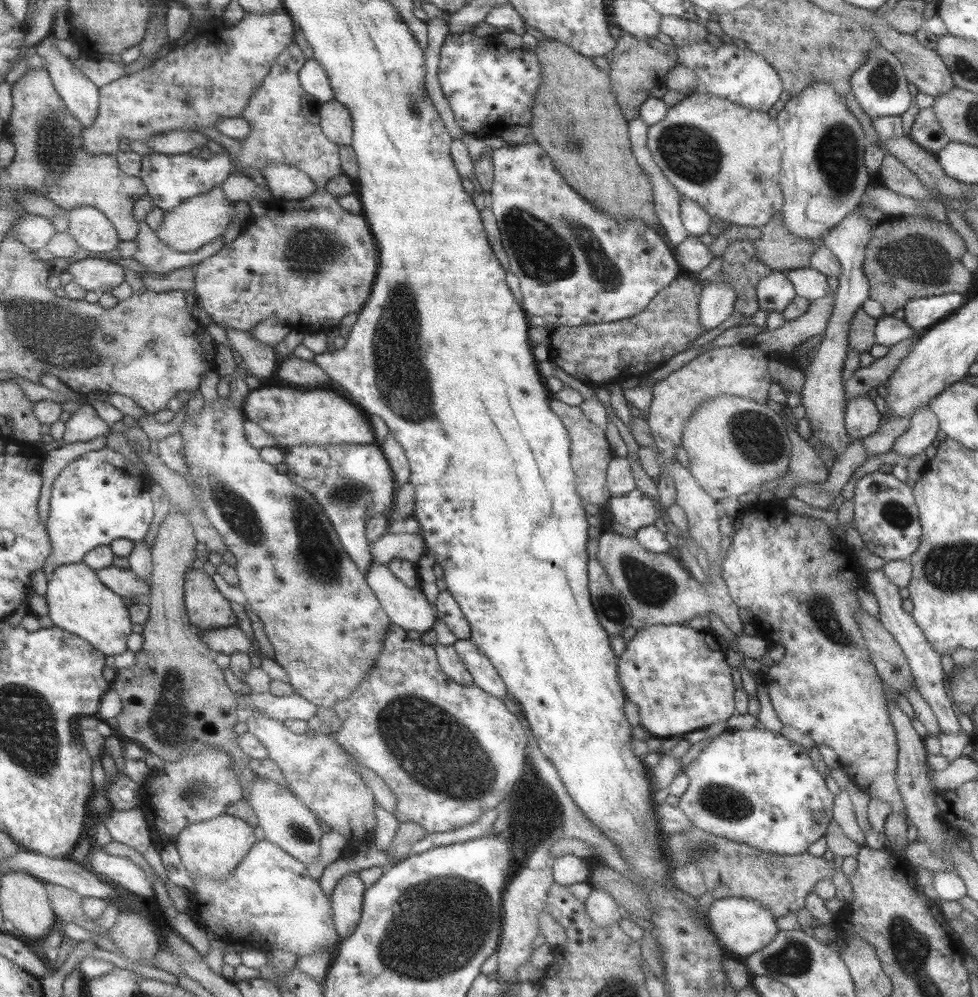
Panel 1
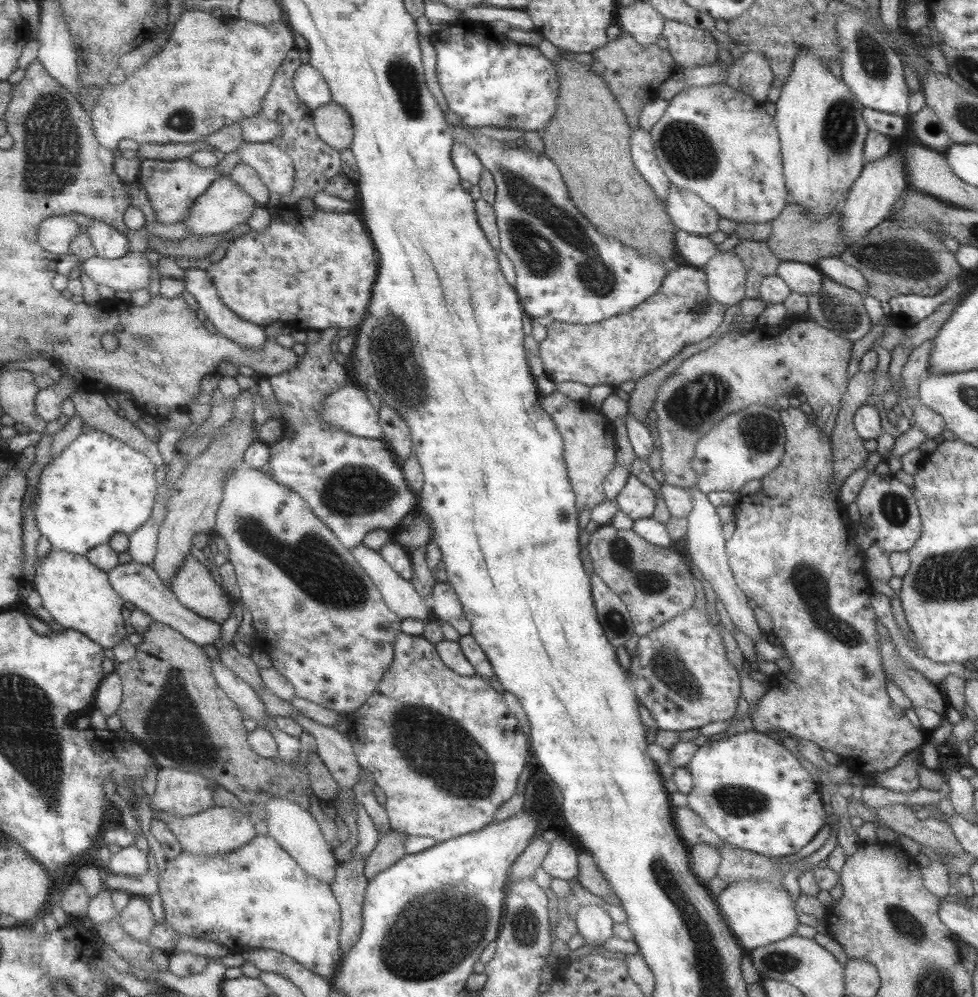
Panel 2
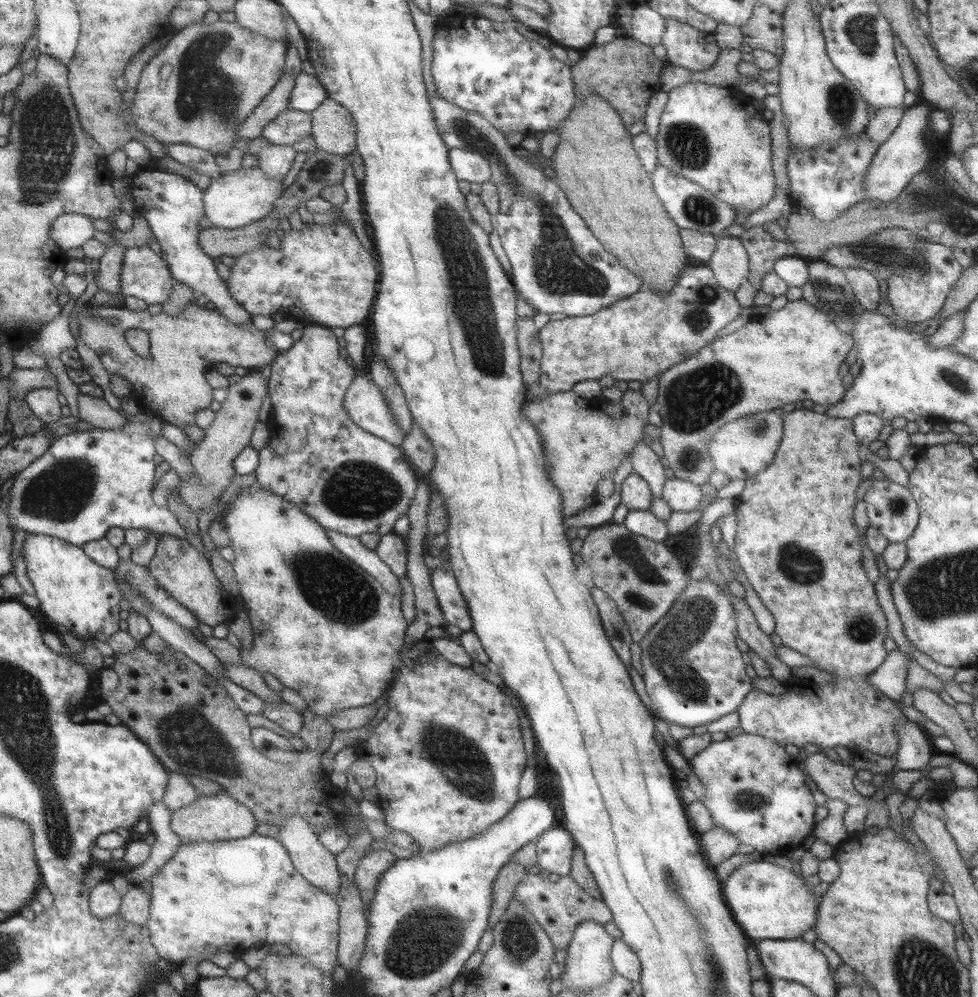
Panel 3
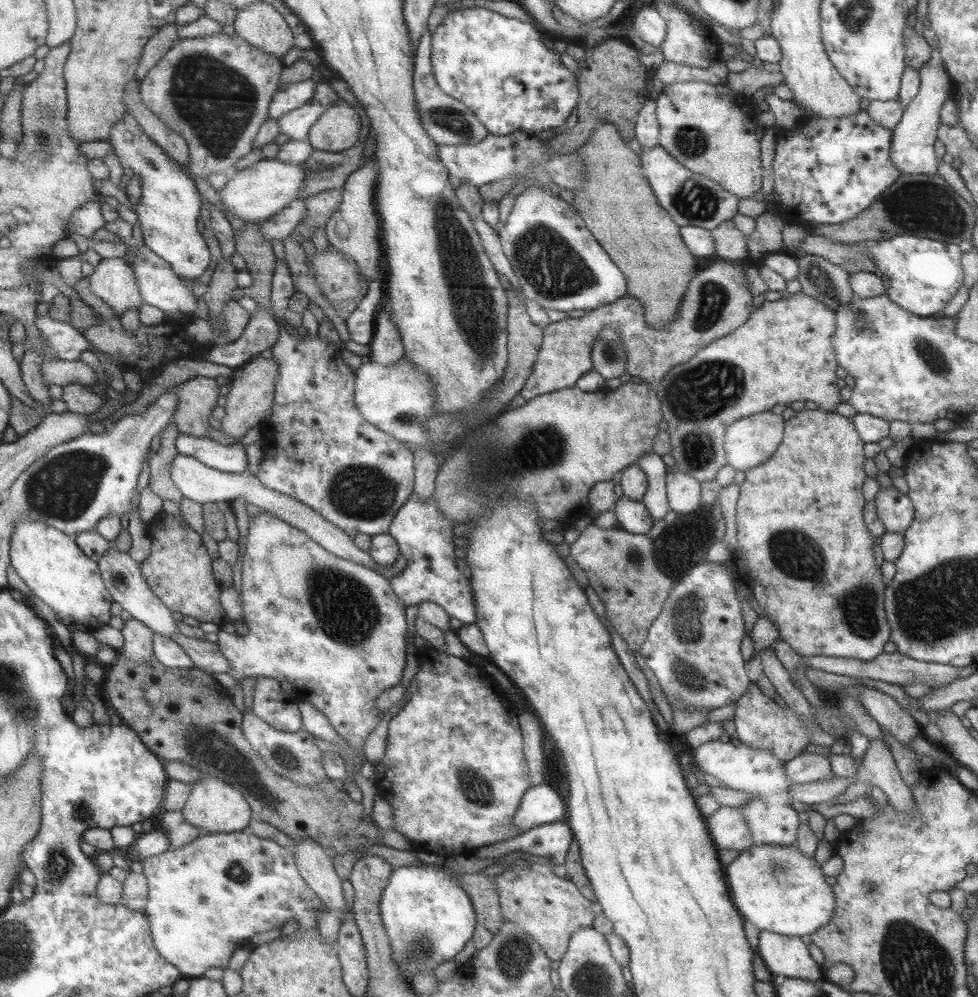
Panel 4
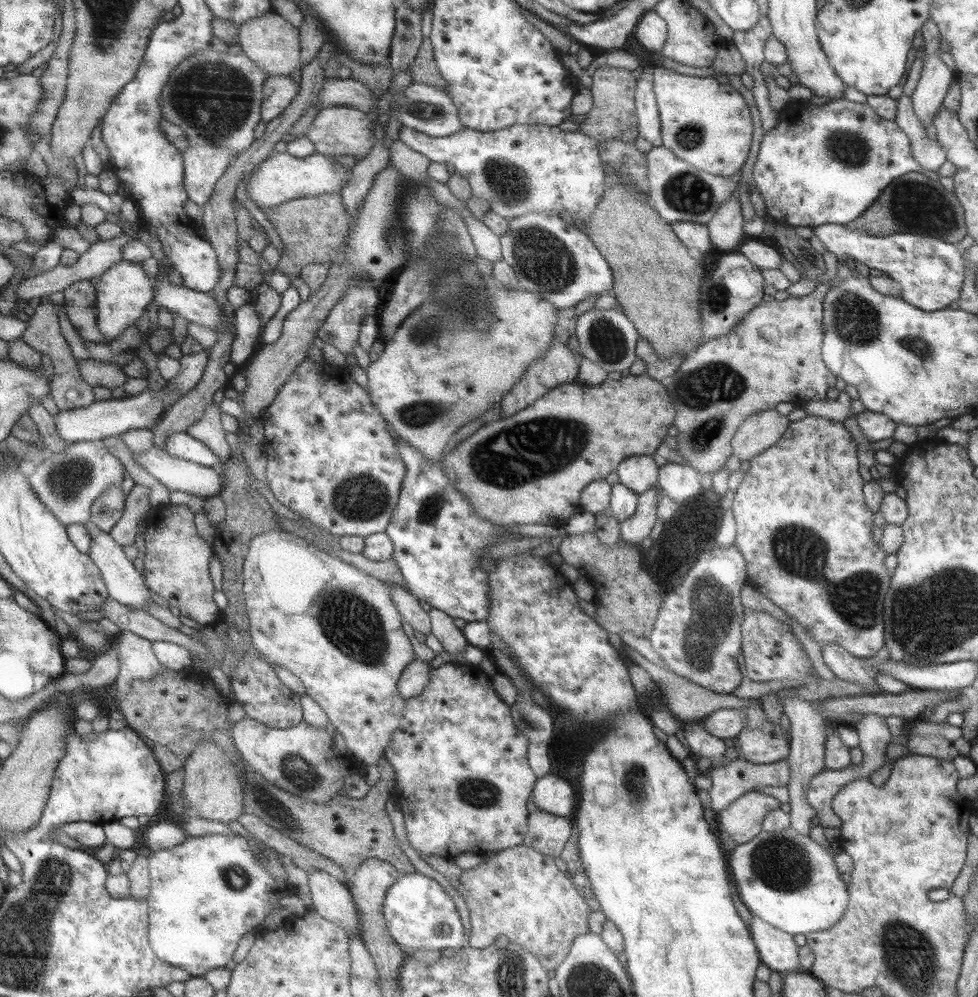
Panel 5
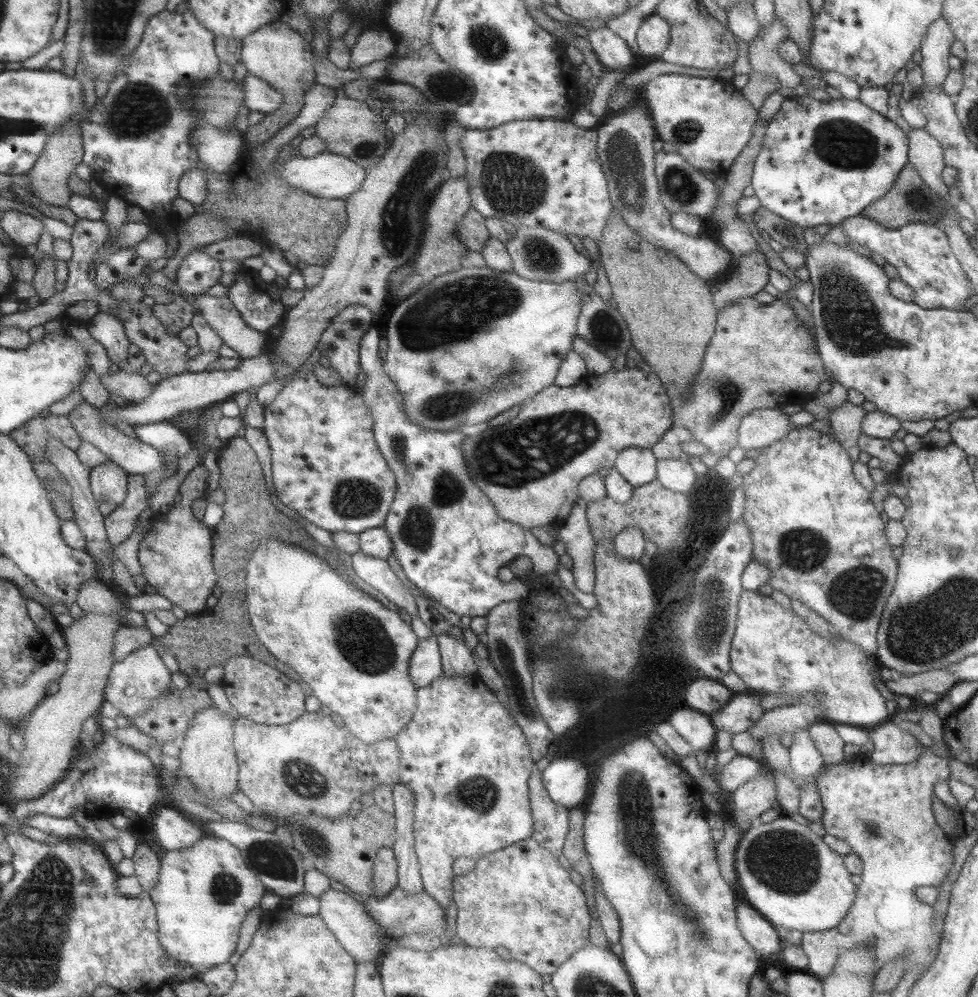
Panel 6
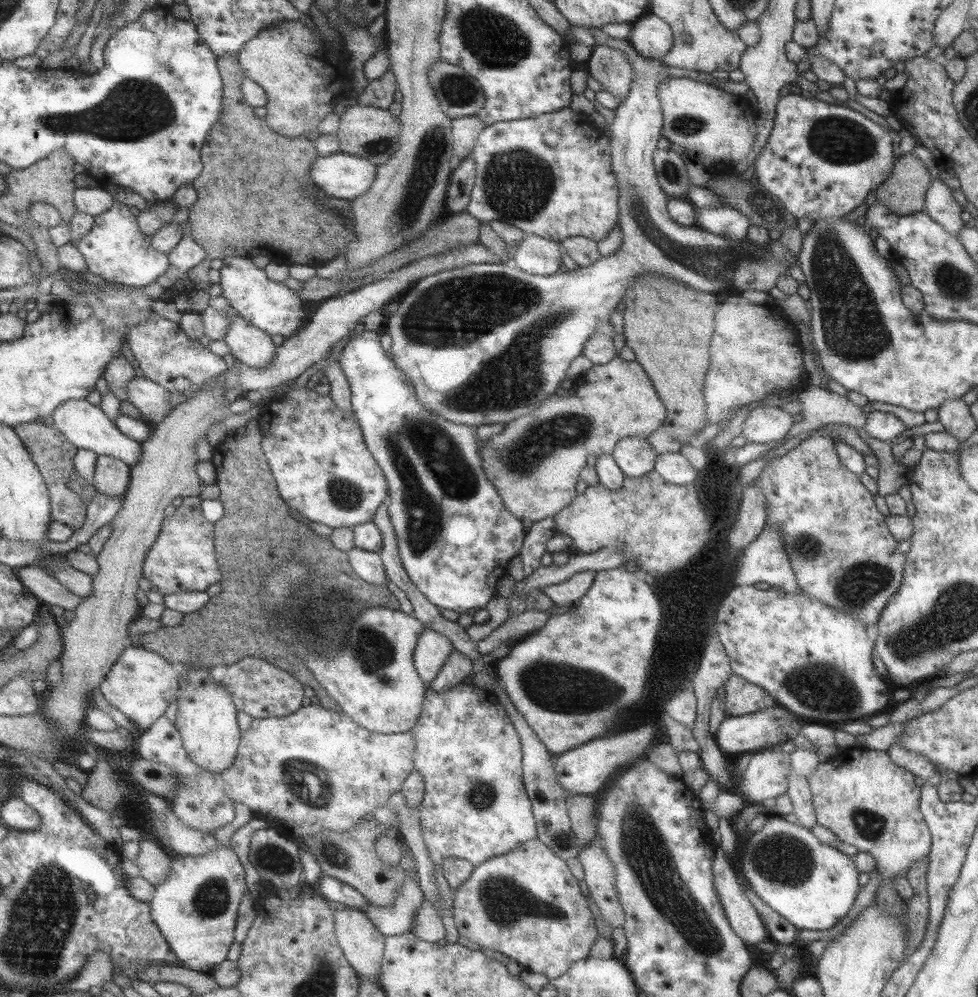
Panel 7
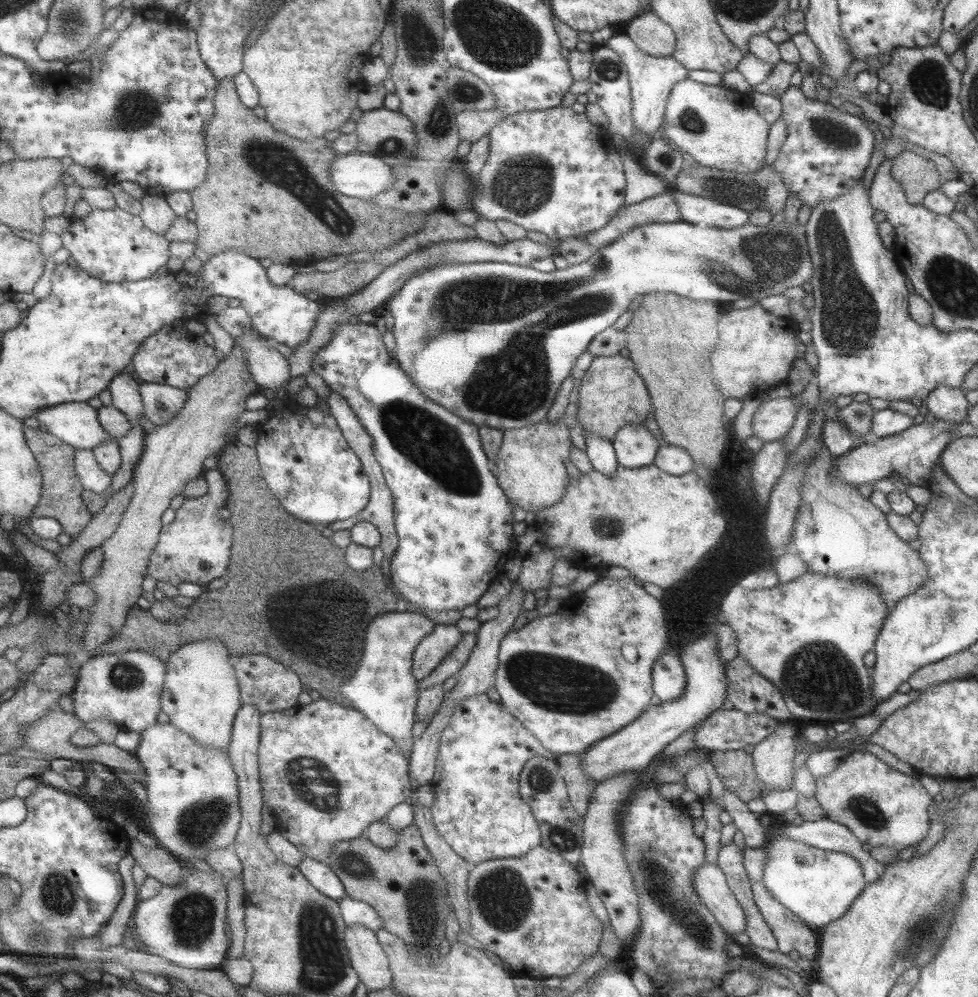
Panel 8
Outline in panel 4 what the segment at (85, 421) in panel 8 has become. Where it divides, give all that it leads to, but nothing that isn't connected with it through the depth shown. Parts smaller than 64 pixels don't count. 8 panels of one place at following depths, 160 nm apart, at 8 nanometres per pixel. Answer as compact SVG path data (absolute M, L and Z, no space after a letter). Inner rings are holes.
M177 453L176 457L171 461L169 474L170 479L182 496L193 500L193 502L205 504L206 502L217 503L226 501L230 503L234 498L241 497L247 505L254 504L275 518L300 530L303 534L307 534L309 539L313 540L313 542L317 543L317 545L321 546L327 552L339 558L362 564L370 569L372 569L373 565L376 565L374 560L369 556L368 551L361 550L353 545L351 535L345 534L343 530L327 522L327 520L319 516L316 512L313 512L311 508L305 506L302 502L263 486L257 477L253 477L248 472L221 472L220 470L209 468L209 466L199 462L192 456Z

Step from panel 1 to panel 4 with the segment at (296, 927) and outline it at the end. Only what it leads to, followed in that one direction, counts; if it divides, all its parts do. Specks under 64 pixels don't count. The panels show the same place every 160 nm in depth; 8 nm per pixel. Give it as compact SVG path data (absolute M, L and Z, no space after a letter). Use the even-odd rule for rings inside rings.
M244 831L233 832L214 832L214 833L202 833L193 842L188 842L179 848L165 849L161 854L144 858L142 863L142 874L145 876L148 894L146 905L144 906L144 913L150 924L150 934L152 935L152 943L156 948L156 951L160 954L161 958L164 958L169 964L175 966L175 968L187 978L201 977L204 974L204 970L208 968L225 968L227 962L231 958L231 953L235 950L235 946L240 944L245 938L251 938L253 934L259 932L265 932L271 929L280 929L281 924L286 920L295 920L299 922L298 929L317 929L315 924L315 914L317 910L324 908L324 904L317 898L306 885L305 882L299 877L296 862L294 861L294 855L289 854L282 846L279 846L276 842L271 840L265 840L259 838L254 834L249 834Z

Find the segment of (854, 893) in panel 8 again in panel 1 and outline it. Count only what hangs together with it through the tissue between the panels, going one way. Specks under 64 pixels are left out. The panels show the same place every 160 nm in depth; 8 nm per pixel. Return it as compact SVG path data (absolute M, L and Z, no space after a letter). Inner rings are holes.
M748 898L715 899L709 906L705 918L719 944L726 950L727 956L739 961L767 946L779 931L775 925L777 919L772 912L760 902Z

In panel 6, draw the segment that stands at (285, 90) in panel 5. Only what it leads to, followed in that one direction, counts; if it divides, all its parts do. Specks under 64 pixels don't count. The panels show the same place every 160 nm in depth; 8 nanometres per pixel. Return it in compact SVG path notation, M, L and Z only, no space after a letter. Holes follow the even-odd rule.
M246 75L242 78L243 104L250 111L270 113L278 107L280 94L261 78Z

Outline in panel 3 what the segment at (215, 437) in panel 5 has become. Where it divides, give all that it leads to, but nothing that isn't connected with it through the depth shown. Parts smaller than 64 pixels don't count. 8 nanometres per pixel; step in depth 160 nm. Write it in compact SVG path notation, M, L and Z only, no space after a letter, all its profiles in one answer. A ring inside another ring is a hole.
M195 303L187 305L177 317L169 317L163 312L150 316L147 310L133 312L121 307L101 306L95 307L94 313L89 315L85 308L78 314L78 319L81 341L97 354L110 376L119 374L130 382L137 406L180 429L193 424L195 413L213 402L212 388L204 378L212 364L226 362L234 367L260 370L262 366L270 366L280 353L265 341L265 334L252 323L237 326L210 306L199 307ZM110 317L117 319L115 326L105 322L105 318ZM129 329L147 333L150 343L147 358L137 355L125 342L125 331Z

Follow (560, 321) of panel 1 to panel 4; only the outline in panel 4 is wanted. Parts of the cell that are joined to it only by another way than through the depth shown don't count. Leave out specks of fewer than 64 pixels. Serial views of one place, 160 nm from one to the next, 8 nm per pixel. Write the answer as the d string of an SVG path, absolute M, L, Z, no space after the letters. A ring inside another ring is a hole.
M426 28L417 43L412 72L414 106L416 106L415 110L421 128L435 143L444 145L477 144L488 135L487 129L462 102L441 92L430 66L430 42L431 35ZM525 189L513 201L512 209L498 237L502 251L517 278L518 289L531 302L545 310L569 312L572 310L594 310L627 296L627 281L609 259L595 238L585 228L579 213L557 196L552 189Z

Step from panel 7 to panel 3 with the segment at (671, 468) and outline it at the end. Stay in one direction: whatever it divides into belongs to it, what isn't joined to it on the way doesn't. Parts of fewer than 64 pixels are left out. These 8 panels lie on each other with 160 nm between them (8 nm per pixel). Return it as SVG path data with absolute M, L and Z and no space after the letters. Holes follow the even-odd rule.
M678 478L666 479L662 486L662 500L671 511L689 512L701 502L700 485Z

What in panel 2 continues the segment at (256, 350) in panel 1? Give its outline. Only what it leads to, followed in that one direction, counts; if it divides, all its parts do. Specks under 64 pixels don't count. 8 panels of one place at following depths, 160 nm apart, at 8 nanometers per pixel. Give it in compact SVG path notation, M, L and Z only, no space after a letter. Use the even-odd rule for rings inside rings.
M191 266L191 268L185 268L184 271L185 276L182 280L184 289L199 305L199 309L207 318L207 325L210 329L221 334L223 338L233 340L241 348L259 350L263 342L266 342L264 328L237 318L231 310L227 310L227 306L219 300L211 284L211 278L205 274L205 270Z

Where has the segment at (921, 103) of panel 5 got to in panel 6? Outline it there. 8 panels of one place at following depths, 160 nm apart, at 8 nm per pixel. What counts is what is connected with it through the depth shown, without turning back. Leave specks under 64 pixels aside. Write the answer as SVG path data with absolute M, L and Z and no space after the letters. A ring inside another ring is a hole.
M941 16L927 27L920 46L922 57L919 67L923 84L940 85L943 82L947 71L950 70L947 63L949 46L955 39L951 27Z

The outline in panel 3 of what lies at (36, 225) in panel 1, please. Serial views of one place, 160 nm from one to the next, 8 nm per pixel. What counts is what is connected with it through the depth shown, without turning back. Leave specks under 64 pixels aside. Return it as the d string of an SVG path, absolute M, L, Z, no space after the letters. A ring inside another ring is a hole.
M77 213L60 214L52 223L50 235L62 250L79 248L91 237L98 237L90 216Z

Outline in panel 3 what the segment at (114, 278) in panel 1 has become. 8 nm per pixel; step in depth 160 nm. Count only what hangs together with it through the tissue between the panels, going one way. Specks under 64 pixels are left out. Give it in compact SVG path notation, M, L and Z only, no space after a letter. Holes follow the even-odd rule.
M147 245L130 246L124 252L119 271L122 298L133 296L147 305L163 305L175 280L167 264Z

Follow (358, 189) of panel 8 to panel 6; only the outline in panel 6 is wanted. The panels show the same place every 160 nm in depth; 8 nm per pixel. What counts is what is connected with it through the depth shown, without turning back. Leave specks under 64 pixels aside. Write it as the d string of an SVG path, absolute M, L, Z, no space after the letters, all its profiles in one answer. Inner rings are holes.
M325 150L310 157L292 156L285 161L278 172L278 177L292 187L300 188L309 194L326 199L341 199L345 198L347 194L353 194L361 186L365 171L366 169L352 160Z

